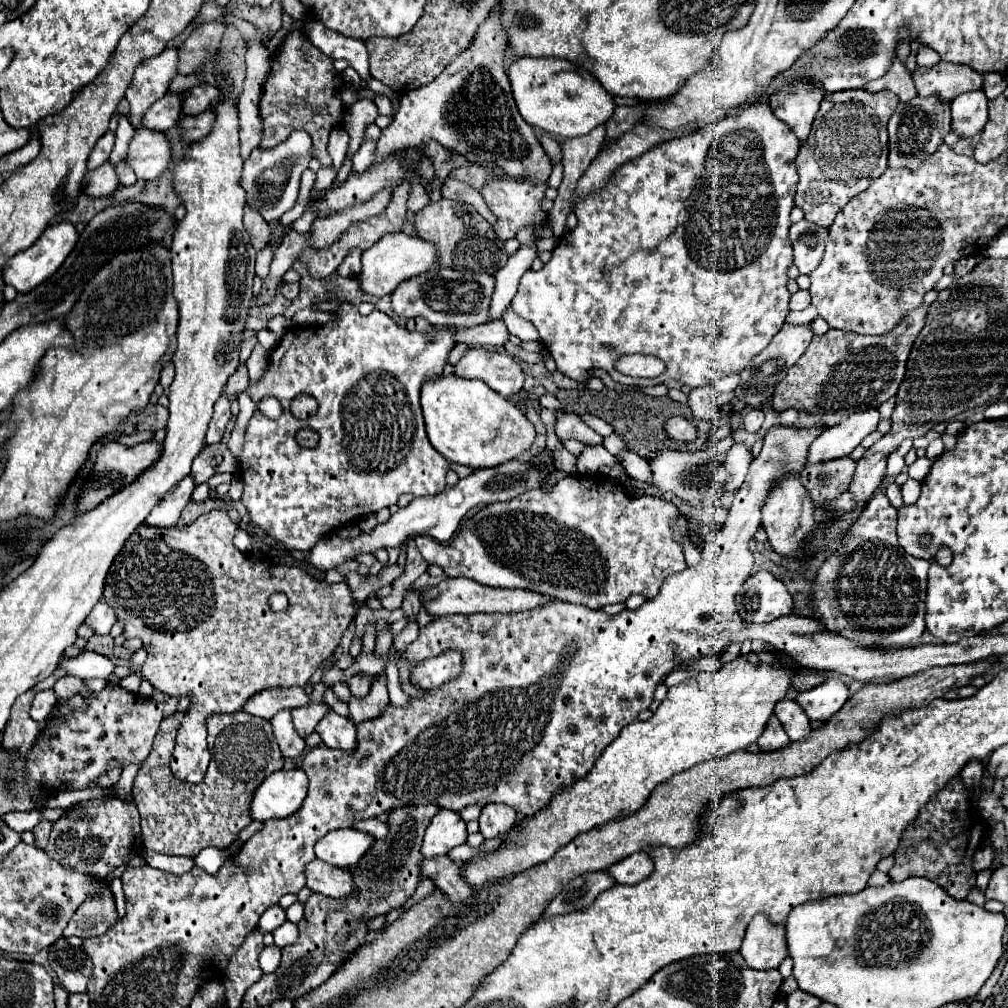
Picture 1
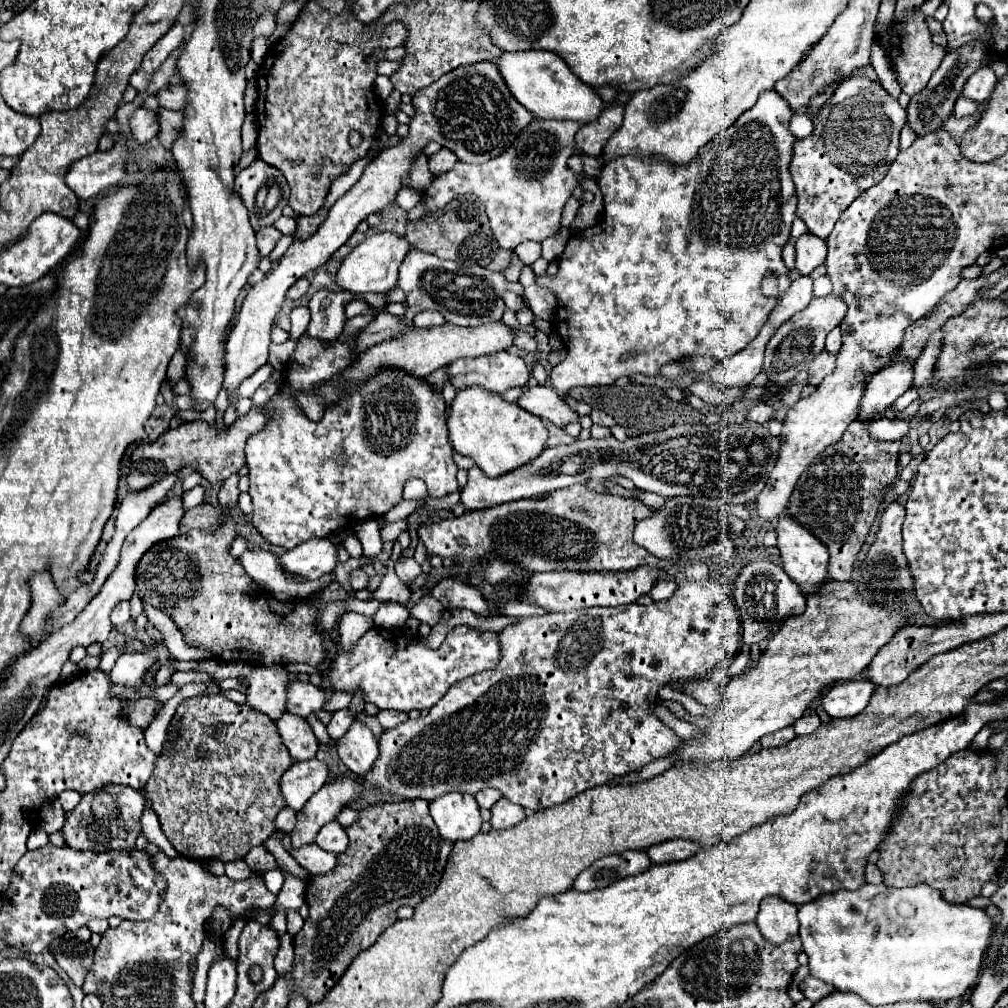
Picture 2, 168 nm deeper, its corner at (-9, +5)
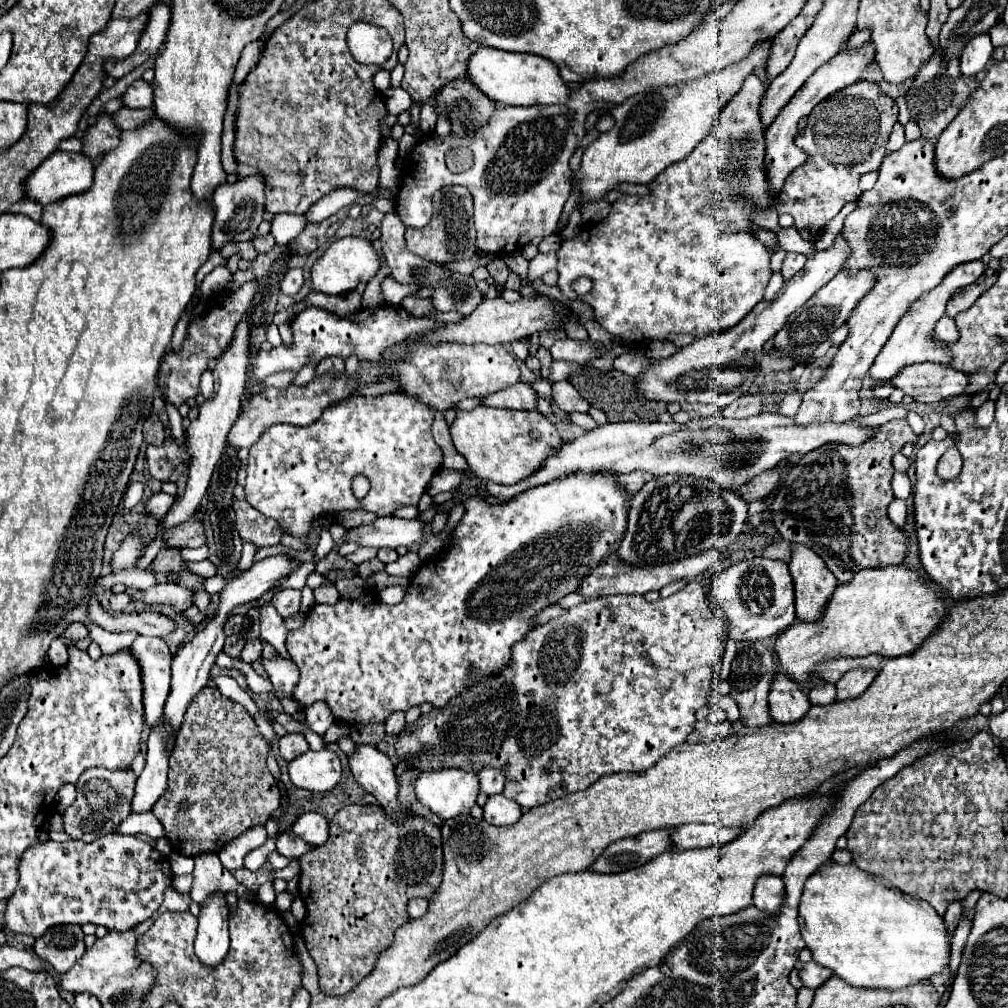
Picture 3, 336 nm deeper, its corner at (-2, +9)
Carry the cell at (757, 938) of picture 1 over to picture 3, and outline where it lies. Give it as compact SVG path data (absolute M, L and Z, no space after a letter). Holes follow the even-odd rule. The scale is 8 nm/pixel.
M764 874L754 888L754 906L768 914L778 914L784 906L784 882L780 876Z

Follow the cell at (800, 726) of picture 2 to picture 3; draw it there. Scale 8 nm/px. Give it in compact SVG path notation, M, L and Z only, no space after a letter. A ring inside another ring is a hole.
M780 676L770 688L770 712L772 718L780 724L792 724L804 718L804 714L810 710L810 700L806 692L792 680Z

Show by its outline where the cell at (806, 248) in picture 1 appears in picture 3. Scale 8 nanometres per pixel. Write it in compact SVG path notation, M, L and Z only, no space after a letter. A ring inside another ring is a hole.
M788 252L786 258L784 258L784 266L782 266L782 276L784 280L790 280L794 274L798 274L806 264L806 256L802 254L792 254Z

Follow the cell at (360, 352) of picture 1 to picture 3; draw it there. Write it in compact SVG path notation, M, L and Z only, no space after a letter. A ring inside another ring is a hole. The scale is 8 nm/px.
M390 392L380 396L356 396L332 404L312 426L298 428L274 424L250 448L244 484L246 500L266 518L274 518L284 534L290 534L302 542L308 538L312 522L326 514L368 510L378 516L392 516L396 508L416 504L426 492L434 472L442 466L444 454L432 438L432 420L434 416L428 406L416 402L416 398L410 394ZM356 474L364 474L370 480L370 490L362 500L358 500L350 488Z

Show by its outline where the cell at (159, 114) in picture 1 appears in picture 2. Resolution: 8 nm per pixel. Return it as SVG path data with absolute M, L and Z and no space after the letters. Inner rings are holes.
M137 108L129 116L129 128L131 128L131 138L137 144L145 144L157 136L157 130L159 130L157 114L143 110L143 108Z

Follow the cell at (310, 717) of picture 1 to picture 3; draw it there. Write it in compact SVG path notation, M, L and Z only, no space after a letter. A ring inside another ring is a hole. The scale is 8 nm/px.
M276 658L276 660L264 660L264 668L274 690L280 692L284 698L292 698L292 690L300 680L300 672L296 664L284 658Z

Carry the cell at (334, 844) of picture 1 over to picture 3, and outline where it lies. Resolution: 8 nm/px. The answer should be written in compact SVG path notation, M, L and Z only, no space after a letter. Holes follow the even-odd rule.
M304 812L294 824L294 834L306 840L310 846L324 846L324 842L330 838L330 826L320 812Z

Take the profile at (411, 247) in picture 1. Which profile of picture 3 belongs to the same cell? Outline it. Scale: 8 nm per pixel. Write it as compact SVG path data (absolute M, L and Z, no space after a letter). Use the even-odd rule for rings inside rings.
M348 236L332 242L330 248L324 252L324 256L312 266L312 284L314 290L318 292L338 296L352 292L360 282L364 284L370 282L380 272L380 268L382 268L382 260L376 248L372 246L372 242L366 240L364 236Z

